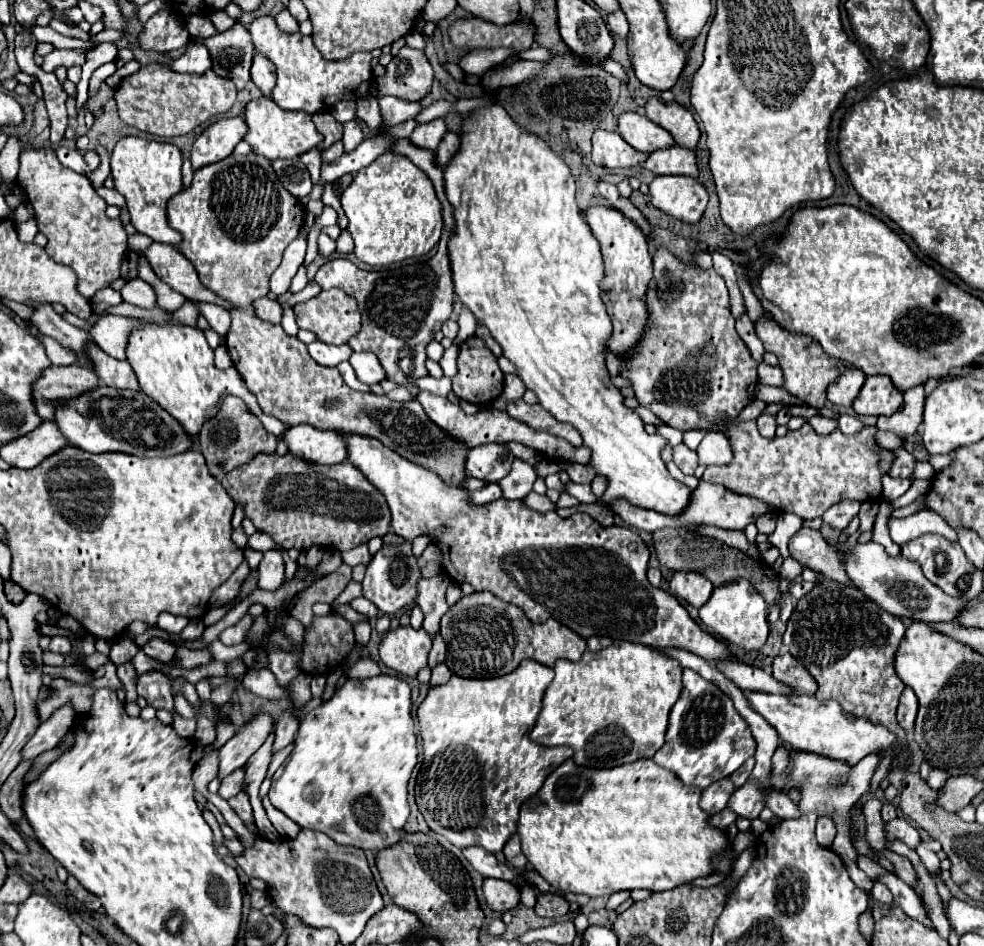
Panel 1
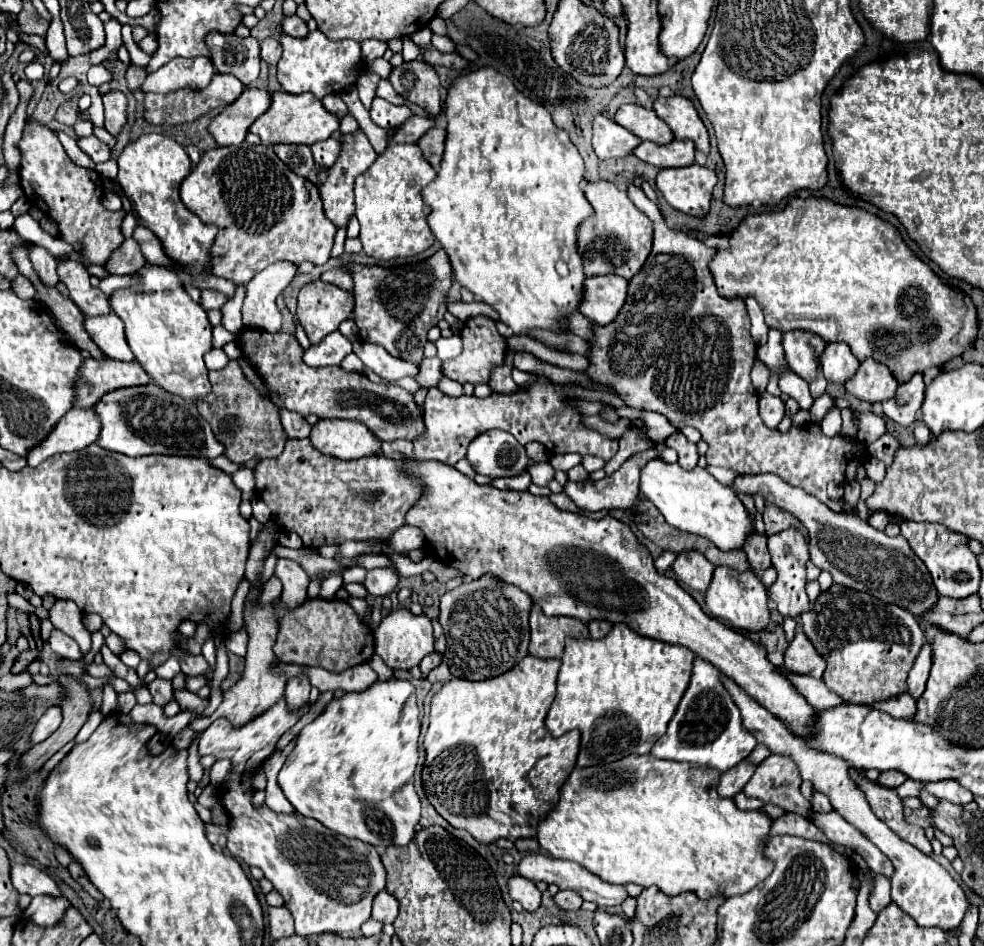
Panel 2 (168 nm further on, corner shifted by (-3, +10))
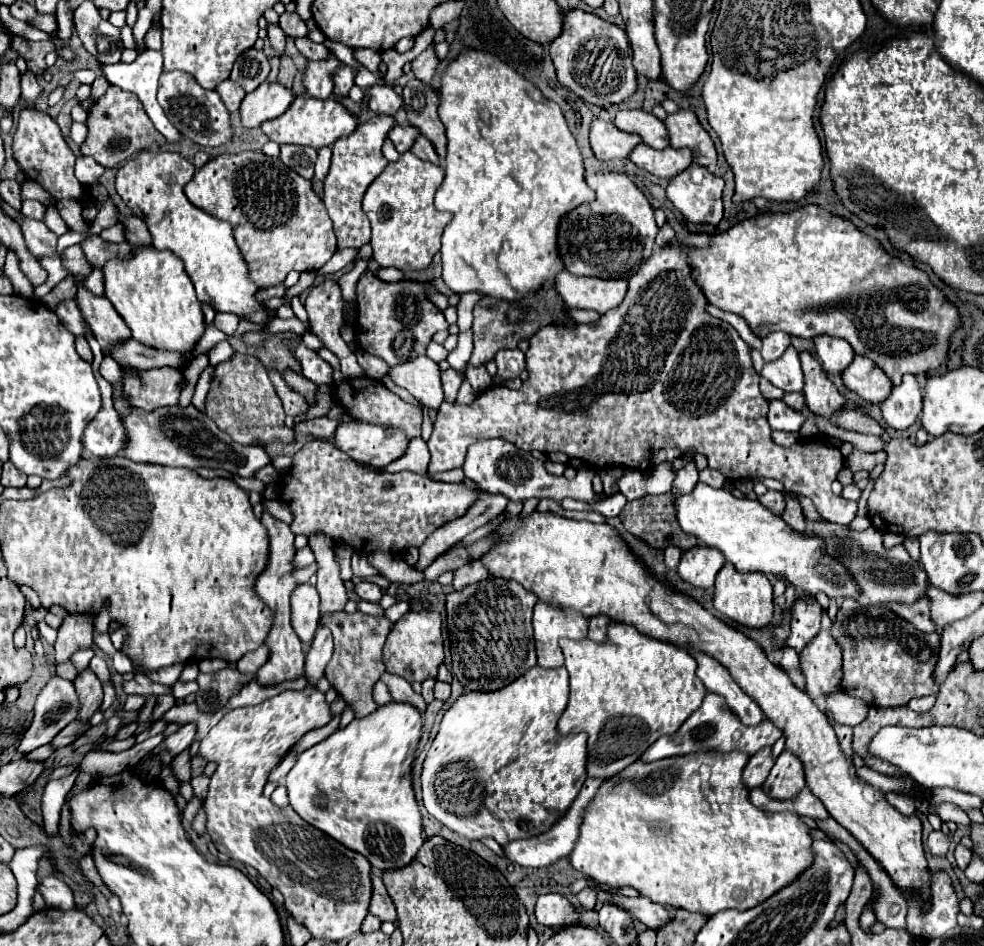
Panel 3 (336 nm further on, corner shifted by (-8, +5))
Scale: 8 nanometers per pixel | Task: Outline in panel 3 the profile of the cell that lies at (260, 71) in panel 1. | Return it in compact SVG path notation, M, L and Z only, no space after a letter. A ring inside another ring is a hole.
M269 25L267 33L269 33L271 47L277 51L277 55L283 55L285 53L285 33L281 31L281 27L279 25Z

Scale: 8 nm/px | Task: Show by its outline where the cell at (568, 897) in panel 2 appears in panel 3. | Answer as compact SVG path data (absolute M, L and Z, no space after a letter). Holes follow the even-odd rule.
M583 889L581 893L577 893L577 901L581 903L581 907L585 907L585 909L593 909L595 903L597 903L595 891L591 891L591 889Z

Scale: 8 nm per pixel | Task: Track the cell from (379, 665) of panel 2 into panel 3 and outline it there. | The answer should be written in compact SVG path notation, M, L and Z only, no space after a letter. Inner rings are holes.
M383 673L381 681L387 685L391 697L395 701L403 701L403 703L413 703L417 705L421 711L425 711L425 703L423 703L423 697L417 695L413 689L411 689L411 683L401 679L399 675L391 675L391 673Z

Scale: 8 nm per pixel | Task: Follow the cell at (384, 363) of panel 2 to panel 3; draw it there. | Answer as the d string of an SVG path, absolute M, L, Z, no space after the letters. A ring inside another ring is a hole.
M421 355L415 361L395 365L387 373L391 381L399 387L405 387L421 405L437 409L443 401L443 389L439 379L439 365L429 357Z

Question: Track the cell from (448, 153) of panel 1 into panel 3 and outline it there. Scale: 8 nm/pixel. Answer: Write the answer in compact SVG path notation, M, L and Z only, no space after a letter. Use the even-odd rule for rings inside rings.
M419 135L417 137L417 141L413 143L413 147L409 149L411 153L415 153L419 159L423 159L423 161L431 161L431 163L435 163L435 165L439 165L439 155L435 153L435 147L431 145L431 141L427 139L427 137L423 137L423 135Z

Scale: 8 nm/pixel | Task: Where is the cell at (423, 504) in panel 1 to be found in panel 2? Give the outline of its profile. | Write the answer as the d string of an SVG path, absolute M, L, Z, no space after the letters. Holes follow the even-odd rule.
M406 460L402 464L412 476L426 484L426 494L414 508L406 514L406 524L418 526L436 558L448 566L454 566L468 578L480 578L492 574L504 582L510 582L530 594L530 598L542 606L546 616L570 616L582 622L608 620L626 622L634 632L646 638L654 638L668 644L678 644L692 650L698 658L714 664L724 676L732 678L748 696L752 696L760 706L778 716L798 738L808 744L814 742L814 724L818 710L812 708L806 698L792 686L792 682L780 674L780 670L770 664L766 648L752 642L740 632L728 628L716 618L704 614L698 602L684 590L674 578L660 576L654 568L650 552L638 542L630 526L624 522L604 516L602 520L592 520L582 514L558 510L546 496L532 496L526 492L504 492L490 486L478 486L472 478L460 474L448 464L438 464L436 460L418 462Z

